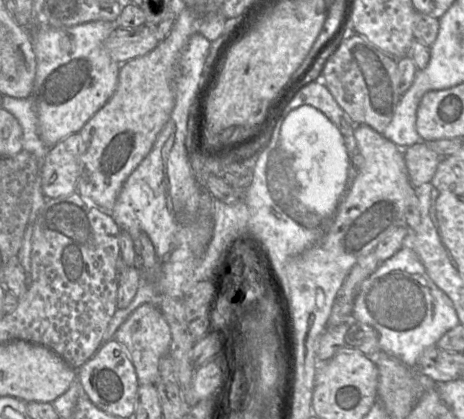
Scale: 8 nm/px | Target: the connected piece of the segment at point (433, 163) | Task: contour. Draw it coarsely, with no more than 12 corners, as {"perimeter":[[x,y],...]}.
{"perimeter":[[424,141],[403,150],[411,184],[434,177],[442,157]]}

